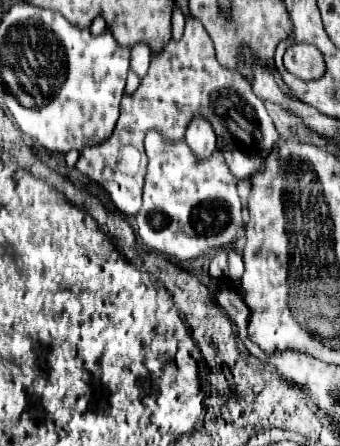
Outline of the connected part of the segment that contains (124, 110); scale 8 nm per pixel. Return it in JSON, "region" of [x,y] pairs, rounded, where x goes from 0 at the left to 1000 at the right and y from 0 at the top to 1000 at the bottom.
{"region":[[[559,36],[559,40],[547,40],[541,81],[529,90],[500,90],[476,108],[476,117],[453,121],[435,166],[418,175],[406,202],[388,215],[365,211],[365,220],[353,229],[353,265],[347,265],[341,287],[324,300],[324,309],[312,309],[288,327],[253,327],[253,336],[235,341],[224,381],[265,395],[271,404],[282,404],[324,435],[324,444],[335,448],[335,457],[347,462],[347,471],[359,480],[394,484],[400,471],[418,462],[418,408],[429,395],[429,341],[424,341],[429,296],[459,287],[459,291],[476,291],[476,300],[488,300],[488,309],[500,309],[500,314],[535,314],[553,274],[582,256],[600,256],[606,269],[624,274],[624,283],[641,300],[641,332],[653,336],[653,345],[676,372],[676,386],[700,404],[735,404],[747,390],[759,390],[776,377],[782,354],[806,341],[806,332],[824,318],[824,305],[800,278],[800,265],[782,251],[776,229],[741,206],[735,188],[694,157],[671,157],[641,143],[641,135],[629,126],[629,103],[618,94],[594,49],[582,49],[576,40]]]}

